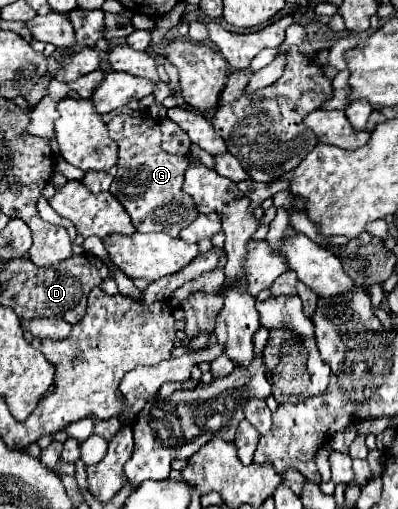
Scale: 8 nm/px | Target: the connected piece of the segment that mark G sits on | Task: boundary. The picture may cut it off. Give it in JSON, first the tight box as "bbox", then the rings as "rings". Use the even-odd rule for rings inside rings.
{"bbox":[108,113,198,237],"rings":[[[116,113],[108,123],[108,131],[120,147],[118,173],[110,185],[110,193],[128,211],[136,231],[164,231],[172,237],[178,237],[178,233],[198,217],[194,199],[182,191],[184,167],[188,167],[188,159],[162,151],[160,123],[148,113],[142,113],[140,117]]]}

